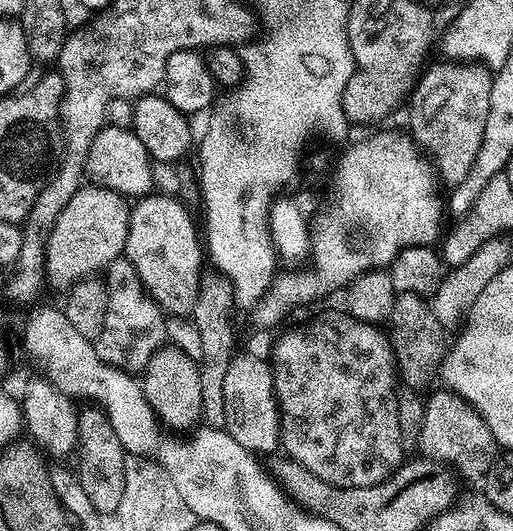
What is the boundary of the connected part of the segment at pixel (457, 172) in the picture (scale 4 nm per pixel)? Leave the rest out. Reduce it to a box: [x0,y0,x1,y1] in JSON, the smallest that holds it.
[409,62,493,186]

